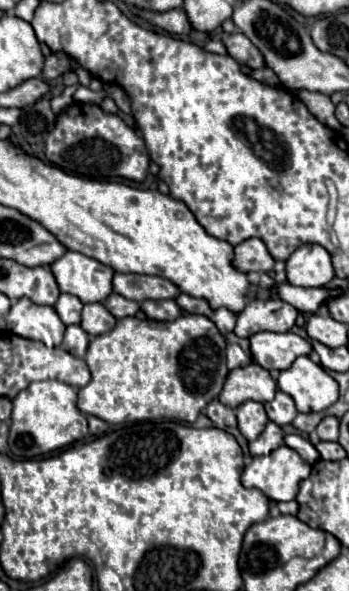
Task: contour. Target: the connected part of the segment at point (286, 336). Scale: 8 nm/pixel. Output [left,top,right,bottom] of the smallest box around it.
[250,333,312,369]

